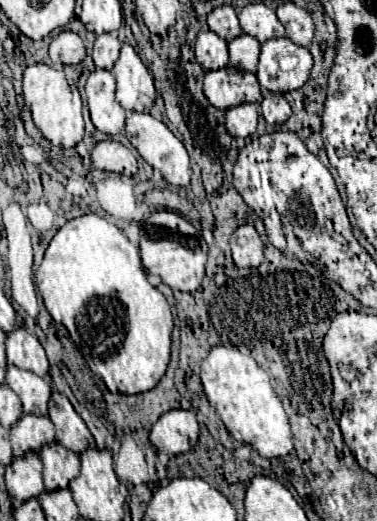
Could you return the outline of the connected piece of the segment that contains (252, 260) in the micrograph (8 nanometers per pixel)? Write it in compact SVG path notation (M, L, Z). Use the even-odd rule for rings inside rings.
M243 224L231 236L233 260L239 268L255 268L263 262L263 242L253 224Z

